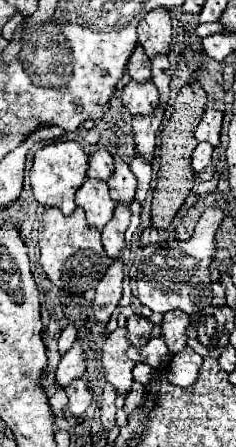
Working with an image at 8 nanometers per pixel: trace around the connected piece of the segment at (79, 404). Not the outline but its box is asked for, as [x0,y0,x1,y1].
[65,379,91,417]

